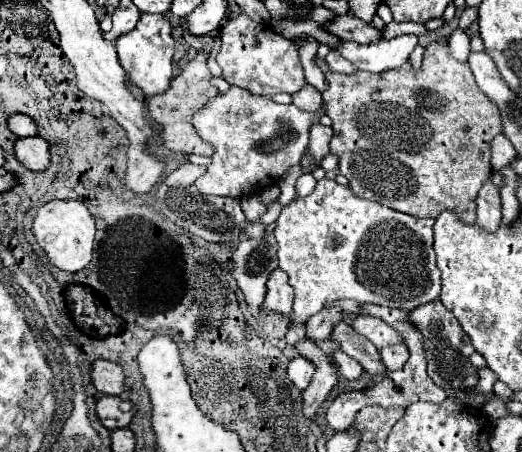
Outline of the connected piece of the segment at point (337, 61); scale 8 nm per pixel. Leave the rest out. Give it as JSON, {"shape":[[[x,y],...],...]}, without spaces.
{"shape":[[[330,51],[325,60],[333,72],[351,74],[357,71],[357,67],[345,60],[338,52]]]}

